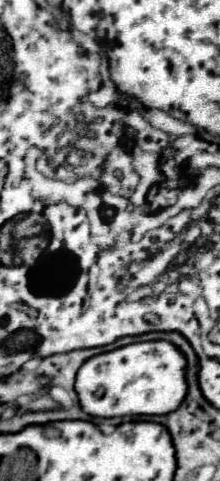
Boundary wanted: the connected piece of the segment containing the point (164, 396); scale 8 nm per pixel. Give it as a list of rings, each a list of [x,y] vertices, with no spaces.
[[[169,341],[133,343],[85,361],[77,373],[75,391],[83,411],[97,417],[165,415],[175,411],[187,395],[187,359]]]

